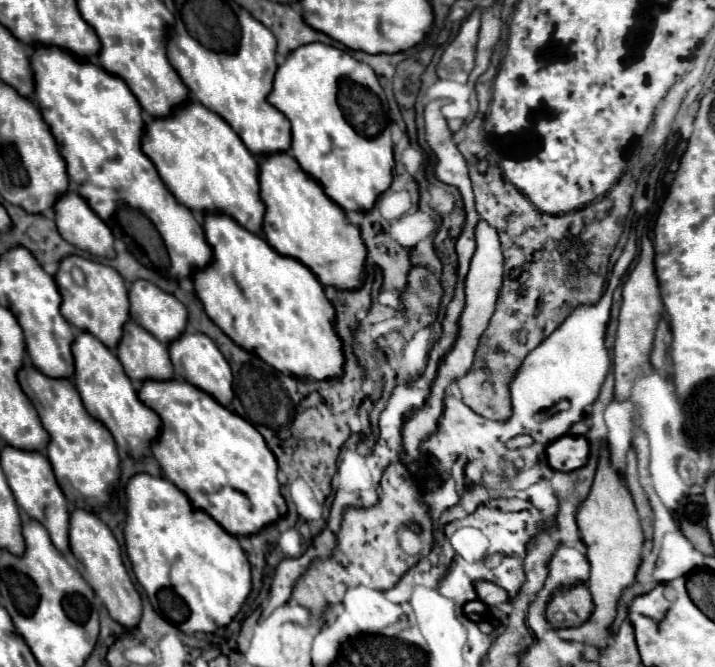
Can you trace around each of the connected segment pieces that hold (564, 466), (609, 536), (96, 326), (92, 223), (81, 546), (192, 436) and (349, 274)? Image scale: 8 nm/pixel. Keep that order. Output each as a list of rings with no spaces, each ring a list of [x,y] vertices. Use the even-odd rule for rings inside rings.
[[[564,435],[546,447],[546,457],[554,471],[570,473],[586,463],[588,441],[582,435]]]
[[[600,449],[600,461],[596,469],[596,477],[588,497],[578,505],[576,523],[586,545],[586,559],[590,563],[590,577],[586,587],[594,601],[594,611],[588,621],[572,629],[556,629],[560,639],[566,641],[580,641],[588,645],[596,645],[604,649],[606,645],[606,631],[616,615],[616,603],[624,587],[634,583],[636,569],[640,565],[640,549],[642,549],[642,527],[638,519],[638,511],[634,509],[634,501],[630,497],[630,489],[626,489],[624,475],[610,465],[610,449]]]
[[[70,255],[60,261],[54,281],[62,295],[62,315],[76,329],[86,329],[88,333],[98,337],[108,349],[114,349],[118,345],[118,337],[122,337],[122,325],[130,319],[128,293],[126,293],[126,285],[120,273],[114,267],[108,267],[104,263],[98,263],[80,255]],[[72,267],[82,269],[86,277],[86,283],[82,287],[72,279]]]
[[[76,191],[58,195],[54,203],[54,215],[58,231],[66,241],[92,255],[114,257],[114,237],[110,227],[90,209],[90,205],[86,205],[86,199]]]
[[[74,509],[70,513],[70,555],[74,559],[76,569],[86,579],[86,583],[94,589],[94,593],[106,605],[110,617],[124,627],[136,627],[136,623],[140,621],[140,613],[142,613],[140,595],[136,593],[124,569],[118,541],[114,539],[106,523],[98,519],[98,515],[84,511],[84,509]]]
[[[146,379],[138,391],[138,397],[162,419],[162,429],[150,445],[152,455],[160,463],[166,479],[170,479],[196,509],[206,511],[232,535],[258,533],[264,525],[276,521],[286,513],[286,501],[280,493],[280,483],[276,479],[276,457],[266,447],[264,437],[248,421],[222,407],[218,401],[214,401],[214,397],[202,393],[202,389],[190,385],[188,381]]]
[[[288,151],[260,157],[260,197],[266,207],[262,219],[264,239],[280,255],[304,263],[324,285],[336,289],[362,285],[366,247],[358,227],[348,221],[344,209],[324,193],[318,181],[302,171]]]

